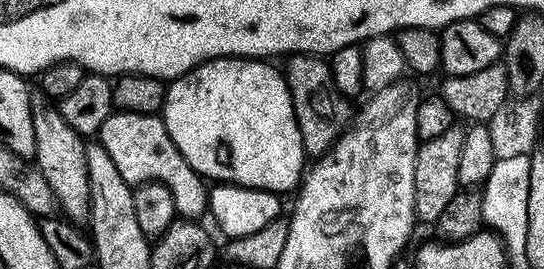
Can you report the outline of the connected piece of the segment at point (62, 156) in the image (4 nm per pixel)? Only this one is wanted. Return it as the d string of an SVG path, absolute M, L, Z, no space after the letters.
M46 95L31 96L32 129L36 131L36 147L33 164L48 179L48 185L58 200L58 209L66 221L78 227L85 226L90 219L90 179L88 177L87 142L64 119L61 108Z

